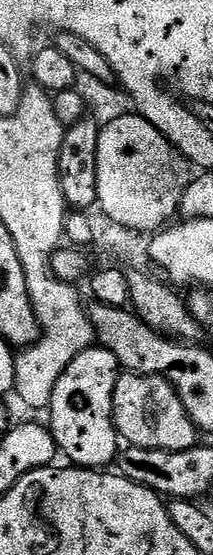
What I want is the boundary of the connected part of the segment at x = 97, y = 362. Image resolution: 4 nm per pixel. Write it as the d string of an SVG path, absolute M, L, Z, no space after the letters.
M88 347L59 377L55 393L47 408L47 426L52 431L60 454L66 455L70 464L82 469L105 469L119 455L119 436L113 424L113 394L119 378L119 364L115 353L106 347Z

